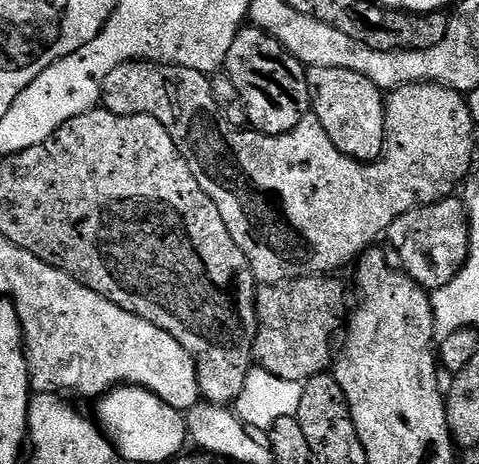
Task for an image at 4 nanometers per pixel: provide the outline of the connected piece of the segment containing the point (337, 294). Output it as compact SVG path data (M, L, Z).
M330 274L305 276L287 284L267 284L257 289L258 333L254 343L257 367L268 370L268 374L276 374L276 378L288 378L288 382L297 384L319 376L331 367L336 352L334 331L348 312L346 288L334 279L338 278Z

